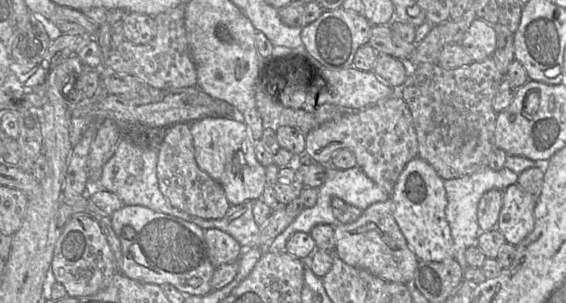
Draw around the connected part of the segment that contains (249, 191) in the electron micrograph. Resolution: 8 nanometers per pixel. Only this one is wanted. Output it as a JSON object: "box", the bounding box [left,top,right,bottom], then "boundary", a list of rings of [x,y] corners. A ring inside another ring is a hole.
{"box":[190,117,266,205],"boundary":[[[204,117],[190,123],[195,160],[198,167],[220,184],[230,205],[240,205],[248,200],[262,197],[266,186],[266,167],[262,166],[255,155],[255,141],[247,125],[242,120],[231,117]]]}

